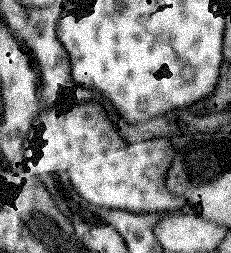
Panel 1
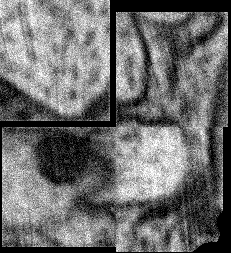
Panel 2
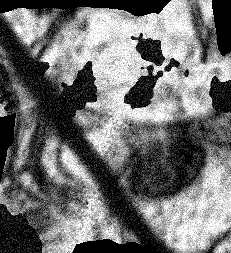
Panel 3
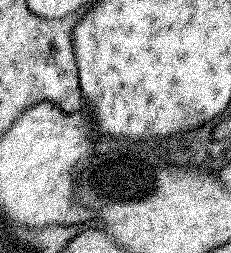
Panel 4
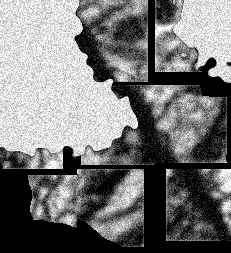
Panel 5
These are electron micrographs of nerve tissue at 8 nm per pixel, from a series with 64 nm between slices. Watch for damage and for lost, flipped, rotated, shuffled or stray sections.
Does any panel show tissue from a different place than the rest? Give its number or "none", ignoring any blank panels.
5

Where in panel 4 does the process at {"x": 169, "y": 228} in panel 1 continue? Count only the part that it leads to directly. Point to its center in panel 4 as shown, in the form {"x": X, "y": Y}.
{"x": 91, "y": 248}

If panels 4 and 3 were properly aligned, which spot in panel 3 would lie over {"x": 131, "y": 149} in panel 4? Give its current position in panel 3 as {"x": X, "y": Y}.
{"x": 171, "y": 137}

